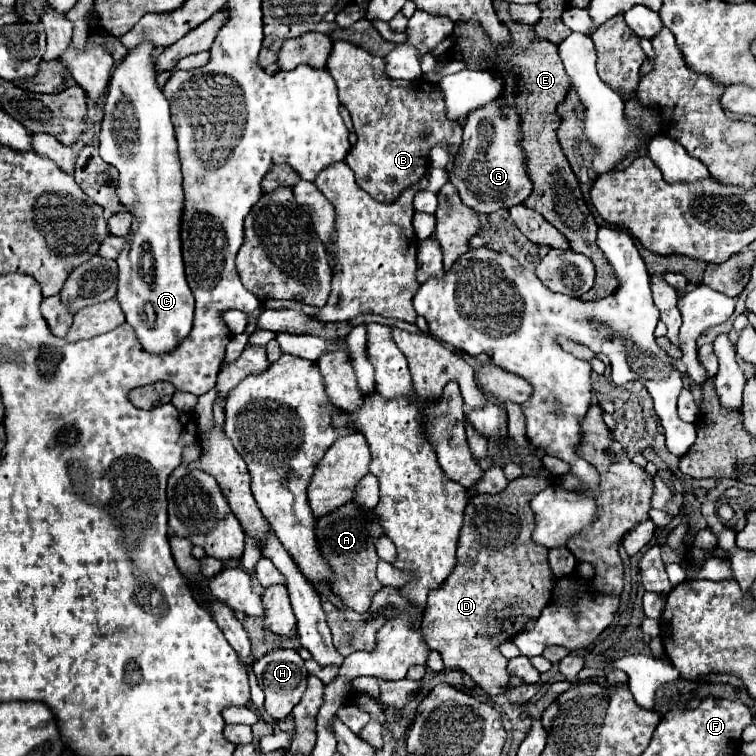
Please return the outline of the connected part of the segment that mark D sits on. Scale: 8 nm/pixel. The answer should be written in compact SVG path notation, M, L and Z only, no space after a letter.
M544 467L540 471L532 471L510 481L508 489L498 495L472 495L466 507L464 525L458 541L458 565L448 575L444 585L428 595L428 607L422 619L422 633L430 649L438 651L444 659L446 667L456 667L470 675L488 695L504 693L508 687L510 675L506 673L506 657L498 651L498 645L516 637L524 631L524 625L532 619L540 617L540 611L552 599L554 573L548 565L548 549L540 547L532 541L532 531L536 525L534 511L530 509L530 501L542 489L552 485L552 475Z

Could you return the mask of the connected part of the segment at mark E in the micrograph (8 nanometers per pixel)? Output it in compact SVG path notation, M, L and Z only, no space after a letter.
M496 1L496 13L498 13L500 23L504 23L510 29L512 41L504 43L504 47L496 47L488 39L488 35L484 33L478 21L456 23L456 29L454 29L456 43L452 47L452 53L458 59L466 61L468 67L472 69L480 69L482 61L496 63L492 71L498 71L498 75L504 79L504 93L500 99L514 105L522 115L522 135L524 135L524 151L528 157L528 175L534 183L534 191L524 201L524 205L530 209L536 209L552 225L556 225L570 239L570 247L576 253L582 253L592 259L592 263L596 265L596 287L592 287L588 295L582 295L582 299L584 301L604 299L616 291L618 279L614 275L612 265L608 263L608 259L596 245L598 225L590 209L586 207L586 201L578 187L578 179L572 173L570 163L556 139L556 131L560 127L560 117L556 115L556 107L558 103L564 101L568 85L570 85L570 77L558 55L558 45L536 39L530 25L512 23L508 15L508 3Z

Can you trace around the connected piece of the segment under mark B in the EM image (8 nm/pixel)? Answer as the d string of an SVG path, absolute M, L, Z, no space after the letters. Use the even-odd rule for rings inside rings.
M336 41L334 49L328 57L328 71L334 77L336 85L338 85L338 95L340 95L340 103L350 111L352 121L354 121L354 131L356 131L356 145L348 151L344 163L354 171L356 175L356 183L368 193L372 195L376 201L380 203L394 203L404 189L420 183L422 177L428 175L430 163L428 163L428 153L432 147L436 145L444 145L450 150L450 160L446 167L447 171L451 171L455 161L455 157L462 145L463 127L456 121L446 117L446 105L444 105L444 95L442 89L426 79L416 79L416 81L396 81L390 79L384 73L384 59L382 57L374 57L368 51L346 43L346 41ZM422 131L430 131L430 135L422 135Z

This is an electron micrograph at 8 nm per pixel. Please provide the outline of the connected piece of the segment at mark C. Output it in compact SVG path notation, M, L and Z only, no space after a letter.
M140 43L134 51L126 55L122 65L116 67L110 93L104 105L104 119L100 131L100 157L118 169L116 195L118 201L132 213L132 227L126 235L126 245L120 251L118 263L118 293L116 301L120 303L126 321L134 327L142 347L150 353L168 353L172 351L188 333L194 319L194 297L186 283L184 259L182 259L182 241L180 225L184 211L184 191L182 191L182 171L178 159L178 145L174 137L174 127L170 123L170 105L162 95L162 89L156 87L154 71L154 47L150 43Z

